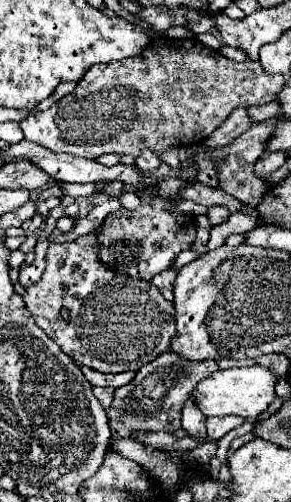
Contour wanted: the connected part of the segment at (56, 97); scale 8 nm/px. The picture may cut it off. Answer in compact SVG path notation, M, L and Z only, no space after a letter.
M60 83L60 85L56 87L56 91L54 91L46 101L42 101L38 107L42 107L42 111L50 109L50 107L52 107L56 101L60 101L64 95L72 93L72 91L74 91L74 87L76 87L76 83Z

